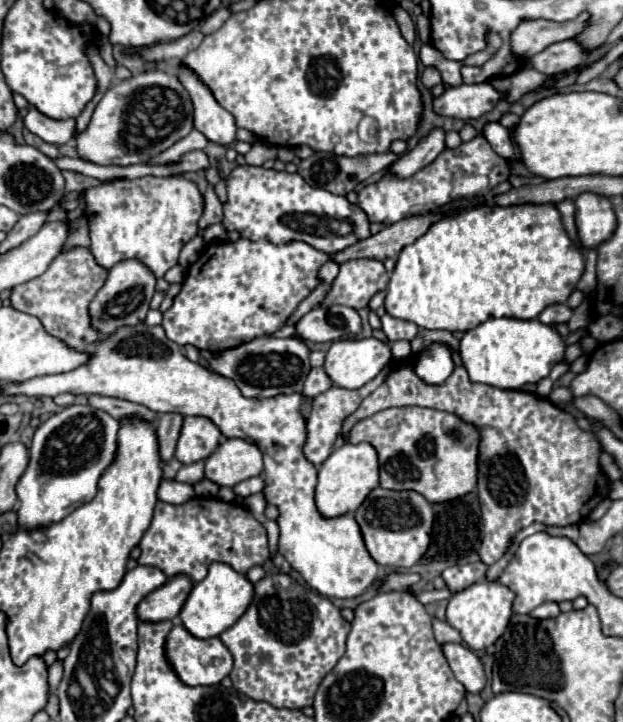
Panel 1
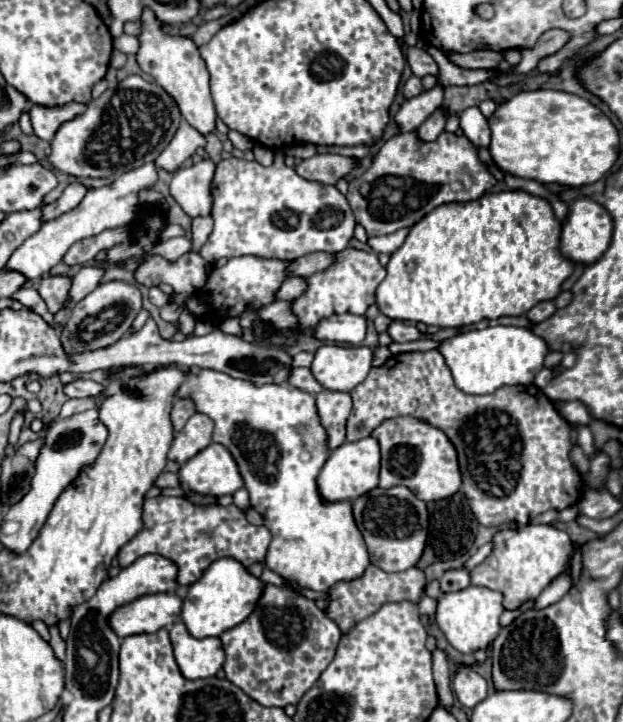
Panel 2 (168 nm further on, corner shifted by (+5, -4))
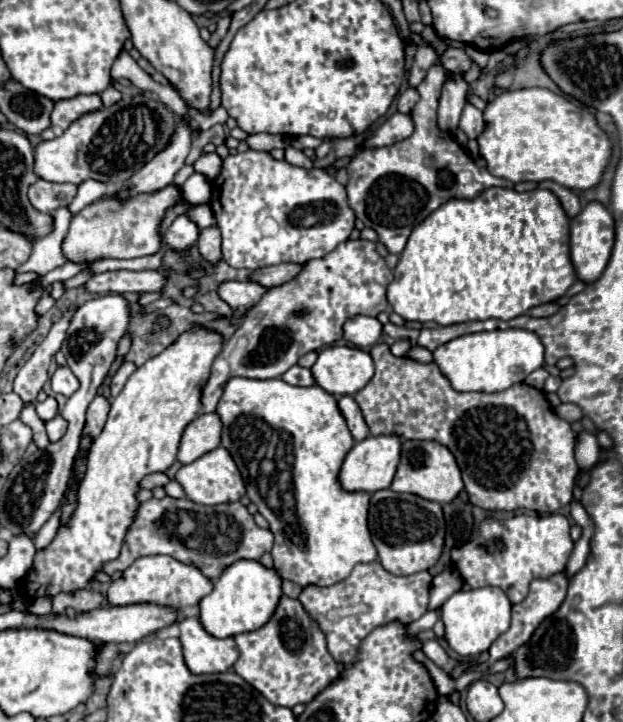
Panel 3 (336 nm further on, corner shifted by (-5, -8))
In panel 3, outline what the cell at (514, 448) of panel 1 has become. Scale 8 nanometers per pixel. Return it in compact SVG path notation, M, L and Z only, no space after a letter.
M376 344L370 350L370 356L374 358L376 374L354 394L354 400L358 402L372 436L396 434L404 440L436 440L444 444L462 470L464 488L472 506L488 512L530 510L536 514L554 514L572 502L574 478L580 470L574 460L576 432L570 428L570 422L562 420L552 410L542 390L528 384L514 384L508 390L494 394L462 394L452 388L436 362L422 364L406 356L396 358L386 344Z

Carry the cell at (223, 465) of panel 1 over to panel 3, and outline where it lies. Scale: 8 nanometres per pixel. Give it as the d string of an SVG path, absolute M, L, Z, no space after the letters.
M218 446L216 450L200 456L192 464L186 464L180 468L176 474L176 480L186 492L186 498L198 504L226 504L226 502L236 502L246 494L242 476L232 460L232 456L226 452L226 448Z

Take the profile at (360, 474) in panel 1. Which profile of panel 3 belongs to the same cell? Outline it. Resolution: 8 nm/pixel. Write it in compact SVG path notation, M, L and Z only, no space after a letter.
M368 436L356 442L346 454L340 470L340 486L348 492L378 492L390 486L396 466L400 462L400 438L398 436Z

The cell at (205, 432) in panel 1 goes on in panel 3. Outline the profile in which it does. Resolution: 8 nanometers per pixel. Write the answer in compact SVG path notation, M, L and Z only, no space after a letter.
M216 412L212 414L200 414L196 416L184 430L180 450L178 450L178 460L182 464L190 464L202 454L214 450L220 446L220 432L222 432L222 422Z

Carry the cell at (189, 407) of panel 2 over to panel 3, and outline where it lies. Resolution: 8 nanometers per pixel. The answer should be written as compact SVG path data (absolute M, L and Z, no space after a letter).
M348 240L324 258L306 262L304 270L290 282L270 288L262 300L244 316L242 326L224 344L212 364L208 382L202 388L202 412L216 410L224 384L234 376L278 378L292 368L300 356L342 340L342 324L356 316L378 316L388 310L386 288L394 280L384 258L376 254L374 242Z

